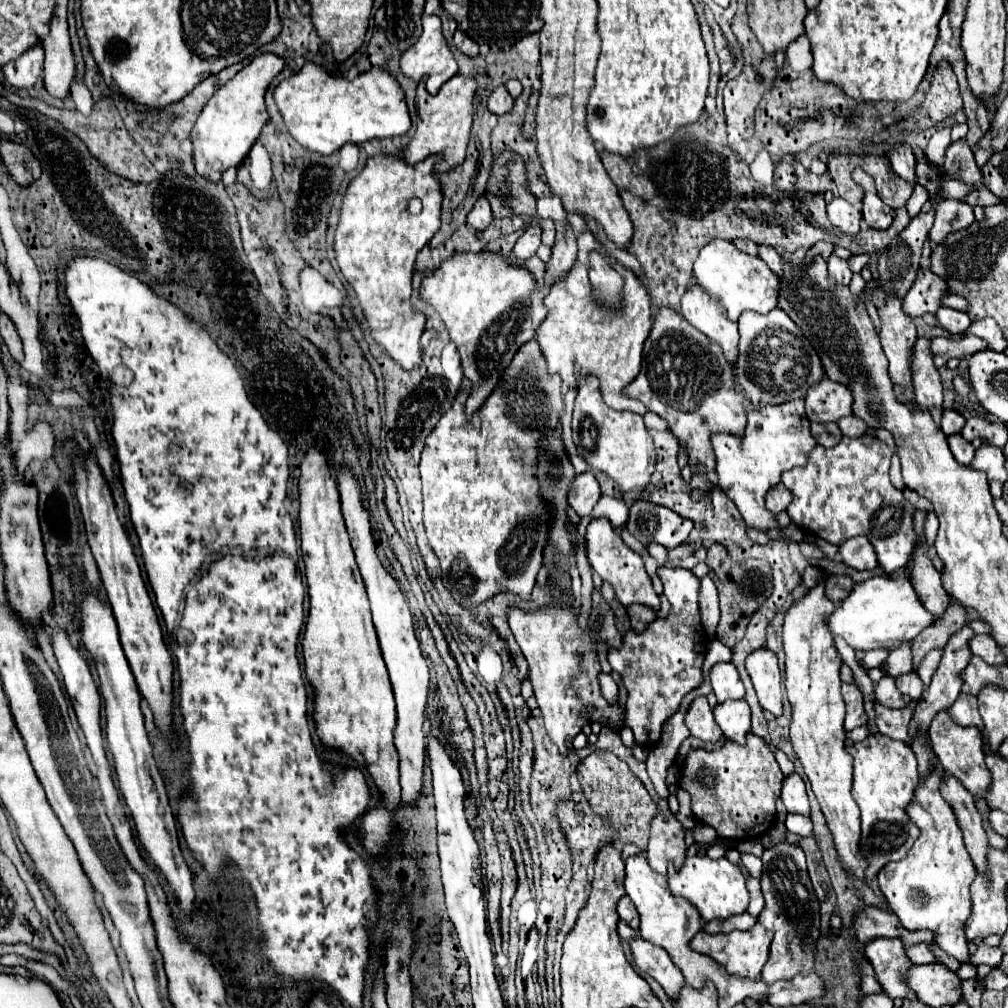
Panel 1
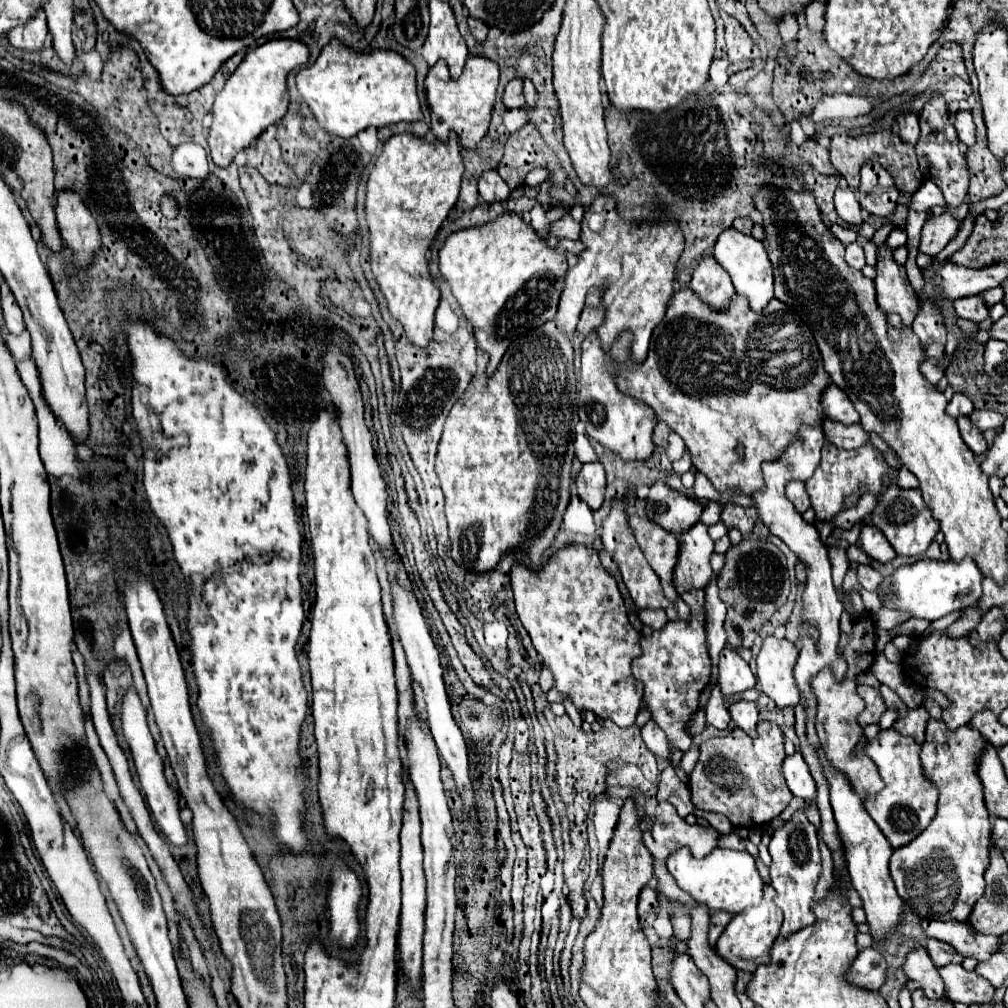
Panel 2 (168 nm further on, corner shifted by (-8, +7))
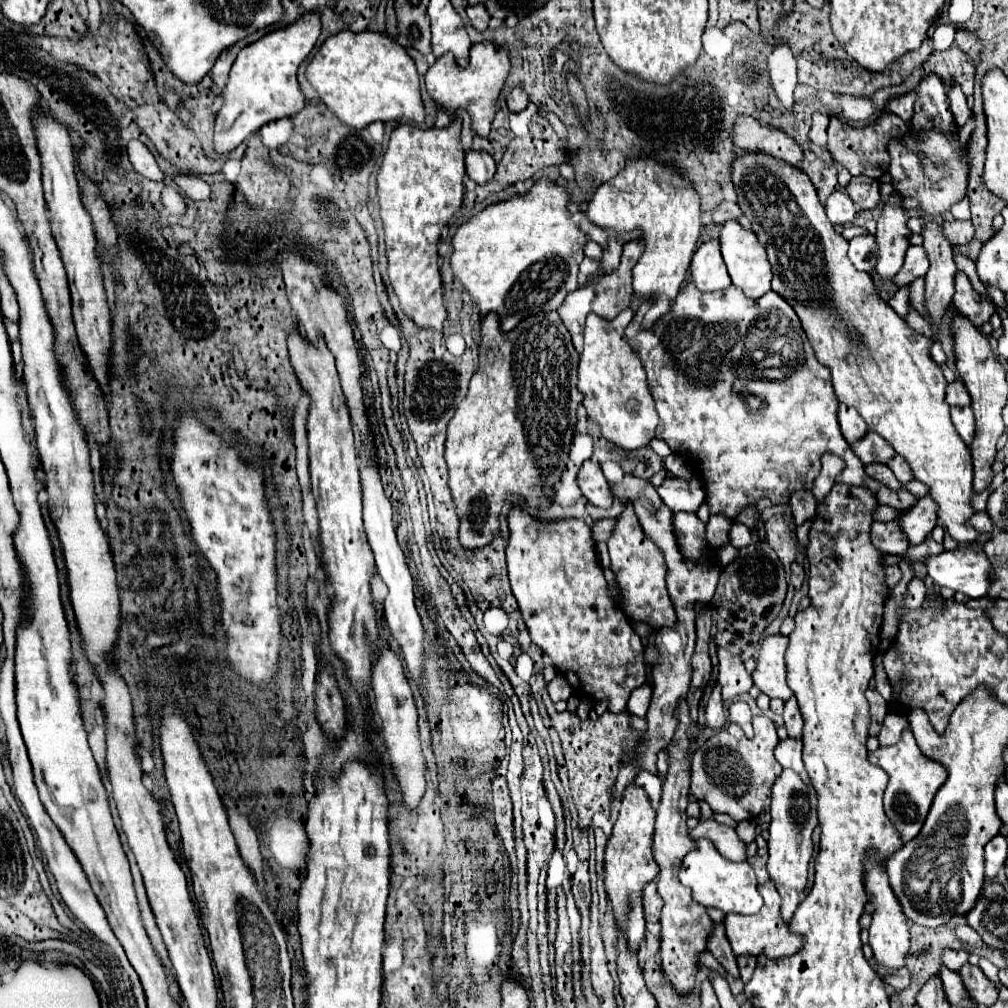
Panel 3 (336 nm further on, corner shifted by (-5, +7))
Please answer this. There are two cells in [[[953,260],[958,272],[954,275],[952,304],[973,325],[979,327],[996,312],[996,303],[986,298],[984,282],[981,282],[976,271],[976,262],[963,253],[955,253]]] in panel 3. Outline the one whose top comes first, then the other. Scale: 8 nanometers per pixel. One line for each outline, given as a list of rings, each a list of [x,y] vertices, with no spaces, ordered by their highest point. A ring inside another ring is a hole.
[[[955,253],[953,260],[955,260],[958,272],[965,273],[973,284],[975,291],[978,291],[980,295],[986,297],[984,282],[981,282],[976,271],[976,262],[972,261],[971,258],[963,253]]]
[[[956,272],[954,287],[955,294],[953,294],[952,304],[966,319],[970,319],[970,322],[978,327],[991,319],[991,316],[996,312],[996,303],[975,291],[965,273]]]

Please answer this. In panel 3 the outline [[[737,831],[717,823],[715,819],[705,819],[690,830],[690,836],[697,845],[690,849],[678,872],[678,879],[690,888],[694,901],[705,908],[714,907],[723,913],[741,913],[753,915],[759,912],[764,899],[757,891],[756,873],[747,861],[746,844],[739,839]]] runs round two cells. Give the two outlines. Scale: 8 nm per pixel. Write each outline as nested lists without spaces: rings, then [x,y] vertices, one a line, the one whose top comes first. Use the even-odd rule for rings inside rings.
[[[712,818],[701,821],[697,827],[690,830],[693,839],[710,839],[718,853],[730,861],[747,862],[746,844],[737,835],[733,827],[717,823]]]
[[[700,838],[697,845],[690,849],[678,872],[678,879],[690,888],[694,901],[705,908],[714,907],[723,913],[741,913],[741,915],[753,915],[759,912],[764,899],[761,899],[757,891],[756,873],[748,862],[730,861],[723,857],[710,839]]]

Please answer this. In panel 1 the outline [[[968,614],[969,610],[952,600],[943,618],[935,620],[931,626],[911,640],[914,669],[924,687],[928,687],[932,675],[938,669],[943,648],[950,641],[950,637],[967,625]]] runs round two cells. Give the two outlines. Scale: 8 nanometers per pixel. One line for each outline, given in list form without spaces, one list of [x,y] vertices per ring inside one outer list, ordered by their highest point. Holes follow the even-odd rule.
[[[951,601],[944,617],[935,620],[931,626],[911,640],[913,642],[912,653],[914,669],[917,669],[922,658],[933,648],[944,648],[950,641],[950,637],[967,625],[969,610],[960,603]]]
[[[933,648],[933,650],[930,650],[930,652],[927,652],[927,654],[925,654],[919,666],[917,669],[915,669],[915,672],[924,683],[924,687],[928,687],[928,683],[931,681],[932,675],[934,672],[936,672],[936,669],[938,669],[942,655],[942,648]]]

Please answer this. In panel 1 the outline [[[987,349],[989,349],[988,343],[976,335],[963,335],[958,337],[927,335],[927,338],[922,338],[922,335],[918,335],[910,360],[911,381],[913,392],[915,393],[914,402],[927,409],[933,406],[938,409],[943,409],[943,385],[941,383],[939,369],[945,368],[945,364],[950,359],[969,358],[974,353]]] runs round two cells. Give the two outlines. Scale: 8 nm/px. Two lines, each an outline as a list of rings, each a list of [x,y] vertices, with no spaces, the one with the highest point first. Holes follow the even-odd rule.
[[[918,335],[912,350],[910,373],[914,402],[927,409],[933,406],[943,409],[943,385],[939,368],[934,364],[930,336]]]
[[[963,335],[958,337],[930,336],[931,351],[934,364],[937,368],[945,368],[948,360],[972,357],[976,352],[989,349],[988,343],[976,335]]]

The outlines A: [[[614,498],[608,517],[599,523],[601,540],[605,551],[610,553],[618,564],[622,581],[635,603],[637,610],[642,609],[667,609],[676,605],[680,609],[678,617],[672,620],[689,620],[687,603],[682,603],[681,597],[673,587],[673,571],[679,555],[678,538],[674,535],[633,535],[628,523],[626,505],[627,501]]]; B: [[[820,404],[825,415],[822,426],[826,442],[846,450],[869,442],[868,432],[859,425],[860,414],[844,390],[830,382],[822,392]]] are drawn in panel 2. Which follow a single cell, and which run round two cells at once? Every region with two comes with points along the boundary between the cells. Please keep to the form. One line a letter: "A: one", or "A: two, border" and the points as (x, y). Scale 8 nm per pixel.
A: two, border (633, 535), (645, 560), (659, 579), (664, 595), (673, 604)
B: two, border (825, 418), (835, 419), (844, 424), (858, 423)

